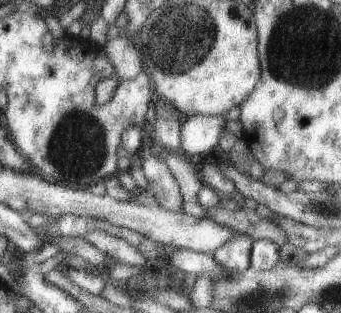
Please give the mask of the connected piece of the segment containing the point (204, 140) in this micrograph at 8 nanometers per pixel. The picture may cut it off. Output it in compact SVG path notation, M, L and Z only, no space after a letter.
M225 115L191 116L181 125L180 153L183 156L205 157L219 144L226 129Z

